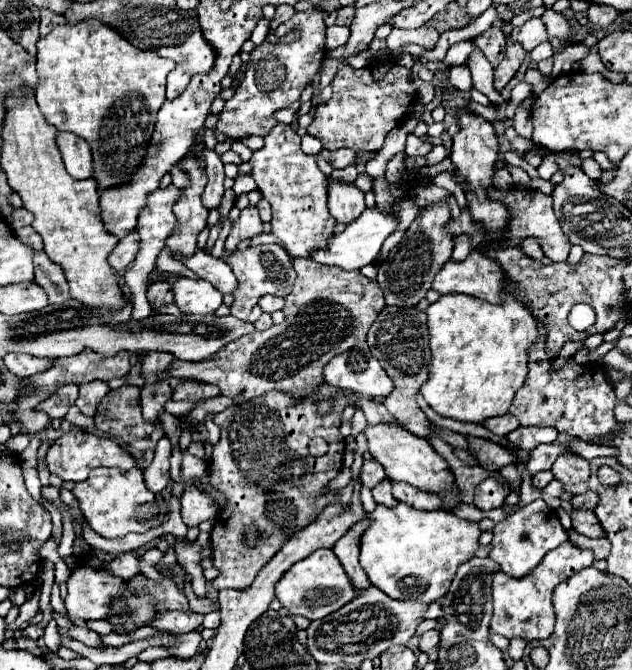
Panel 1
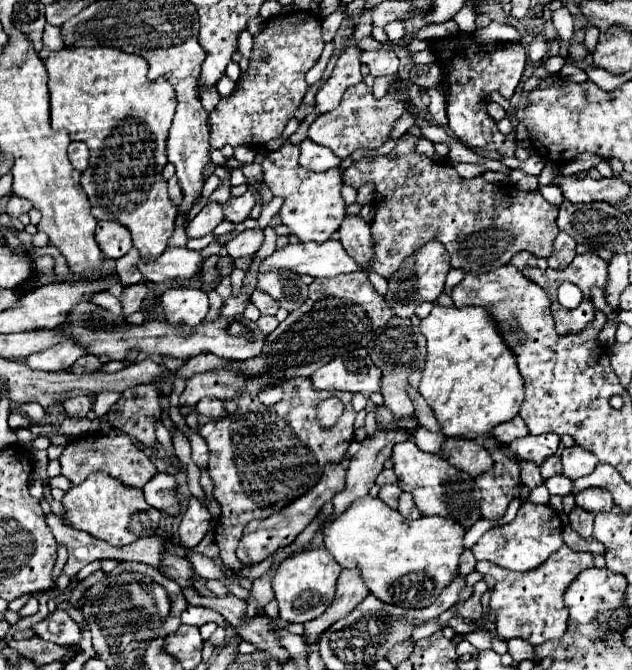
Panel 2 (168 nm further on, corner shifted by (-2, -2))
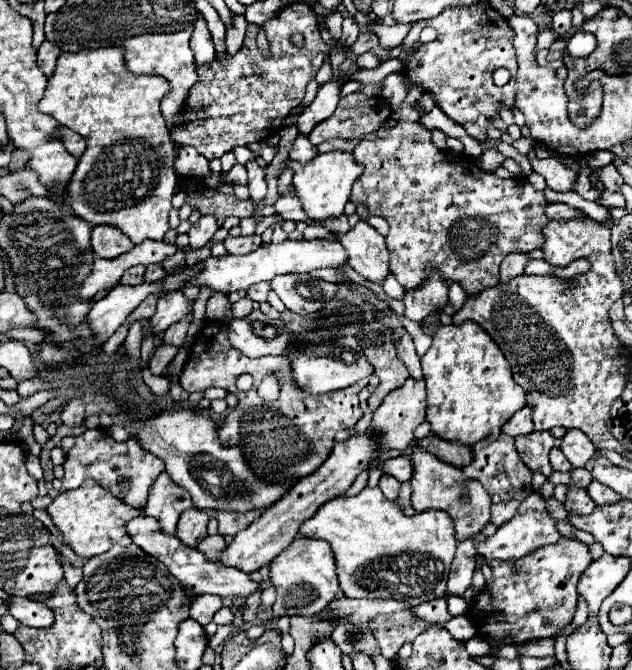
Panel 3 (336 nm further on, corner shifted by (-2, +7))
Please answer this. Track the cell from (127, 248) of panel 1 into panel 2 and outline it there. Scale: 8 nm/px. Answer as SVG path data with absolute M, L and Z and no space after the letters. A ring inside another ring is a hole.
M131 248L125 256L121 256L119 260L115 260L115 268L117 268L117 274L119 274L119 280L123 286L129 286L129 284L137 284L143 280L143 274L139 272L137 264L139 264L141 256L139 256L139 250L137 248Z

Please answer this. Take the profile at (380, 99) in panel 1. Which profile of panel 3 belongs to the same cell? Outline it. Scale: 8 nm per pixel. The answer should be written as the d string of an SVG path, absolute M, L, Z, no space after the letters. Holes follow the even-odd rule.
M351 93L339 101L335 113L327 121L321 121L319 127L309 133L309 141L319 145L331 137L361 139L373 135L389 119L389 115L391 107L385 99Z

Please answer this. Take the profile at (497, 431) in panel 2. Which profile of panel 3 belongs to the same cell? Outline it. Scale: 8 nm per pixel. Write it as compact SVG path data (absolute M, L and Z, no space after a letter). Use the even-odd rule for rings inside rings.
M523 407L521 411L517 411L507 425L503 425L503 433L511 435L511 437L519 437L519 435L529 435L533 433L533 421L531 421L531 407Z

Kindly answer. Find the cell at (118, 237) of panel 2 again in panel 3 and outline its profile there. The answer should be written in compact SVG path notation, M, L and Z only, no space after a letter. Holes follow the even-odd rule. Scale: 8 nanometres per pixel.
M109 225L93 227L91 245L95 255L101 259L115 259L133 247L131 239L125 233L119 233L119 229L111 229Z

